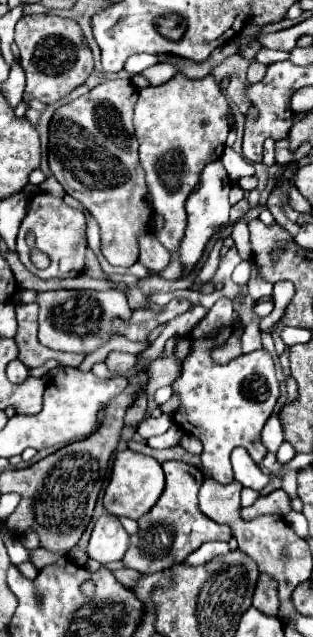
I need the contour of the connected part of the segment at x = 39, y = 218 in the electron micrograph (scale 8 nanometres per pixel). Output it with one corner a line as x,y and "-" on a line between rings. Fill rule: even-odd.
45,192
29,196
27,202
29,202
27,216
23,218
23,222
19,226
19,234
17,234
17,254
19,254
19,260
23,262
23,266
31,274
37,274
39,278
75,278
75,276
79,276
85,268
85,248
87,248
83,212
69,208
61,198
55,198
55,196
45,194
-
29,230
33,230
37,236
35,248
51,258
51,264
45,270
35,268
35,264
31,262
31,250
25,242
25,234

